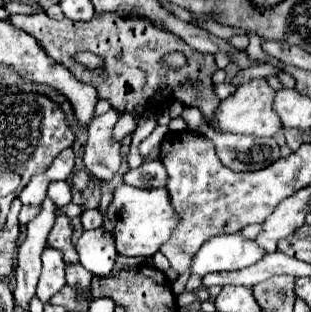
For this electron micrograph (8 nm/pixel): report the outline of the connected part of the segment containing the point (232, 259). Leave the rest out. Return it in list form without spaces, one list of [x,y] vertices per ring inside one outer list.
[[[225,233],[219,237],[211,237],[193,257],[191,271],[181,274],[172,284],[173,293],[175,296],[184,293],[185,285],[191,273],[199,273],[203,277],[205,273],[213,273],[213,271],[237,271],[237,269],[245,269],[245,267],[259,263],[265,255],[267,253],[263,253],[263,249],[259,249],[259,245],[255,245],[255,239],[245,239],[241,233]]]

